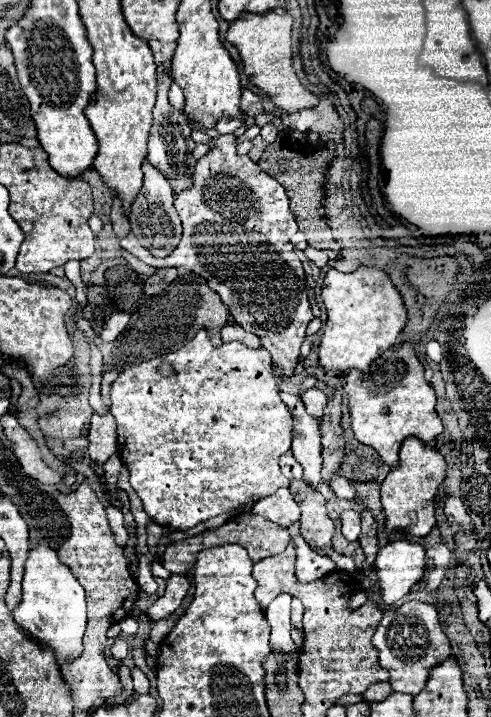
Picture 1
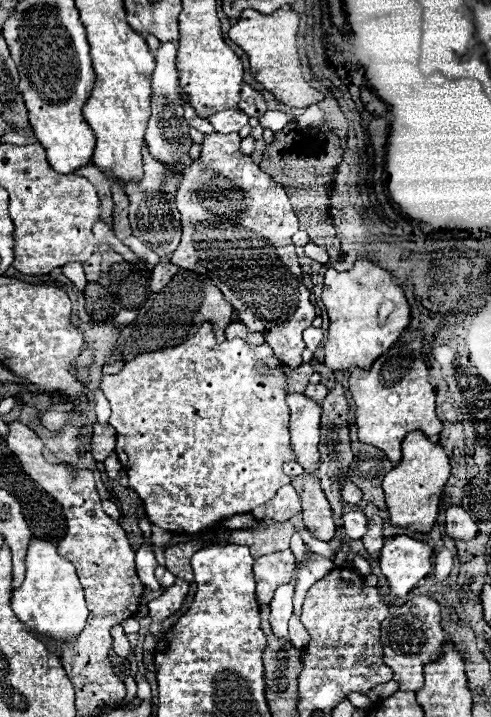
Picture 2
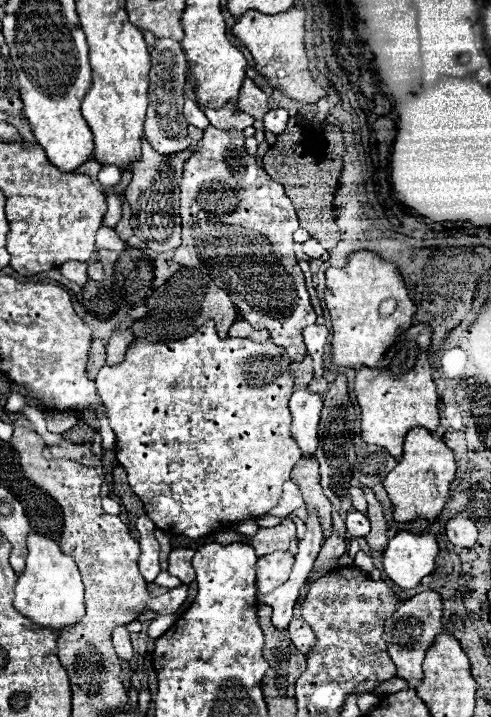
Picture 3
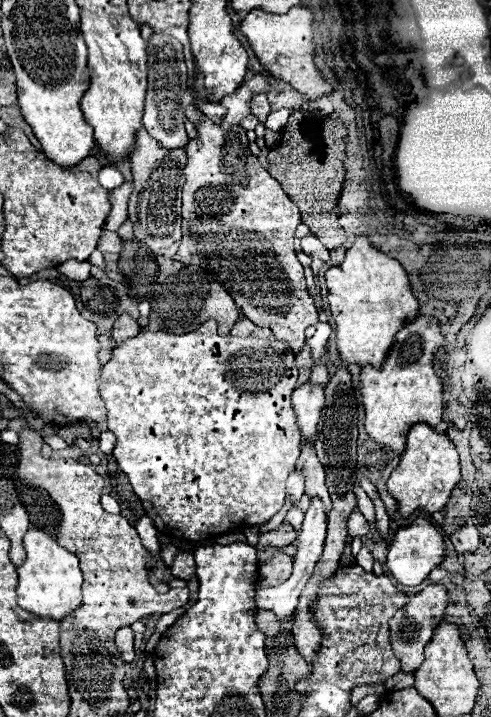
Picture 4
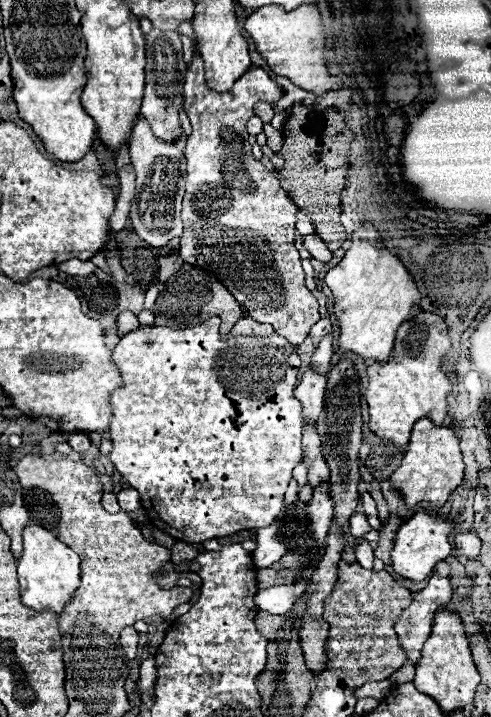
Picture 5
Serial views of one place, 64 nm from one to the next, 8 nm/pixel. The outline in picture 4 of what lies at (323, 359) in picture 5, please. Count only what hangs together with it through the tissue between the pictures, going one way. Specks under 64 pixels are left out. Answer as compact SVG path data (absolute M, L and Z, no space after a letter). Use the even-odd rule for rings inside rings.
M322 362L320 366L314 366L314 368L312 368L310 384L318 384L318 386L322 386L322 388L328 384L328 372L326 372L326 366L324 366L324 362Z

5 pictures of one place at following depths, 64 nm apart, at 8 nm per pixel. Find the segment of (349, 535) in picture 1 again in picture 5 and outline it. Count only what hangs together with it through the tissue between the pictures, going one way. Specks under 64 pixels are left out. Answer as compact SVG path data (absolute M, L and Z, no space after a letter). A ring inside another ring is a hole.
M352 514L350 516L350 534L354 536L354 538L360 538L360 536L364 536L366 532L370 532L372 528L370 528L370 524L368 524L368 520L366 520L366 516L364 514Z

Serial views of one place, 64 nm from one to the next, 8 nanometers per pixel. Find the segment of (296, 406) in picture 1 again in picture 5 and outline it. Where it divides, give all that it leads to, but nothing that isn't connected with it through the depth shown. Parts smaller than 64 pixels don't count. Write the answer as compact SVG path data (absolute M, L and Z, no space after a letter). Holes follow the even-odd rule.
M308 370L302 382L296 386L294 398L302 404L304 424L316 424L324 406L324 390L326 390L326 378L316 374L314 370Z

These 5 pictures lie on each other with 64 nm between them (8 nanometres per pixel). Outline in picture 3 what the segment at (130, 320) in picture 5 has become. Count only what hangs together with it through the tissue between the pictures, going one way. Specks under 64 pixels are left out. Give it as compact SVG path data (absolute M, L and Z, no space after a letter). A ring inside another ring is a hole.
M122 330L122 332L114 332L112 338L110 338L110 344L106 348L106 364L118 364L124 360L124 354L126 354L126 346L128 342L132 342L132 332L128 330Z

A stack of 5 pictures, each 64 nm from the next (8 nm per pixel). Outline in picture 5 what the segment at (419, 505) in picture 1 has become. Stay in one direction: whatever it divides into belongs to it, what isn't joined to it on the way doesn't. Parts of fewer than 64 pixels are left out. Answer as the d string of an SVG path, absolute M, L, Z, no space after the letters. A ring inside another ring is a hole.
M422 418L410 434L410 442L404 452L402 464L390 476L390 484L400 492L406 506L412 508L418 502L430 502L434 508L446 504L448 496L462 484L464 462L458 448L458 438L452 428L438 428L428 418Z

